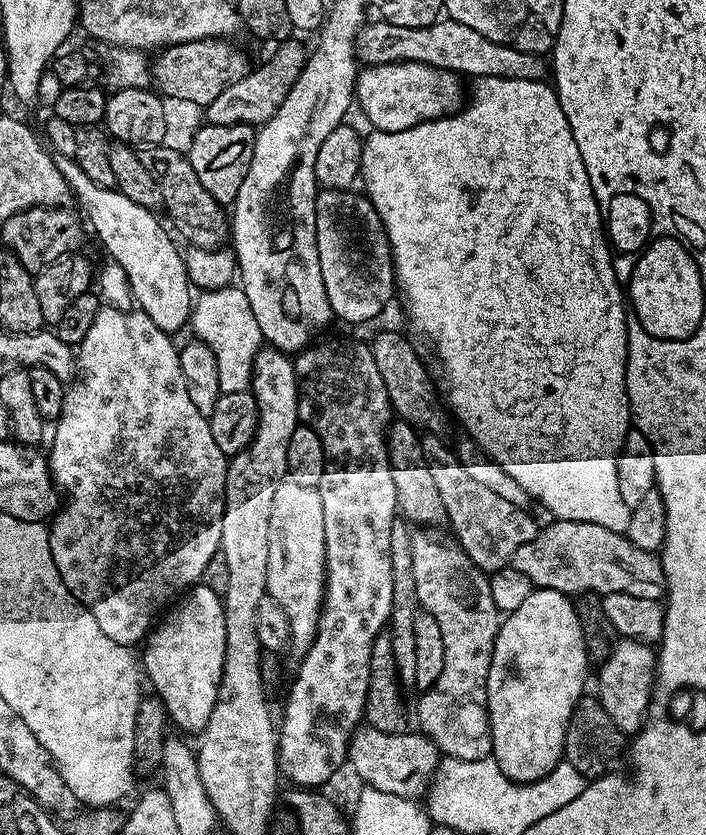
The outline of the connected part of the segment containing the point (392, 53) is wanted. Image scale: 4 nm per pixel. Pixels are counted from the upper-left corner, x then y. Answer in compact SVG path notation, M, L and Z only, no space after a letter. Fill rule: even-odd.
M441 18L428 27L400 27L374 20L364 25L356 36L357 61L365 67L416 61L446 69L456 75L473 79L482 77L515 78L523 81L544 80L548 74L547 59L518 50L515 45L488 40L460 22Z

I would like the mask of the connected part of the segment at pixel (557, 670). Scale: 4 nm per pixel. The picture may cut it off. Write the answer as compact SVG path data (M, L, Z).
M536 588L530 594L530 598L526 598L526 602L522 602L522 606L518 606L518 610L509 612L503 617L498 630L498 638L494 642L494 654L492 655L490 674L488 675L488 720L492 724L491 757L497 760L502 774L506 778L514 783L534 783L536 780L541 780L544 776L550 774L556 764L561 762L564 754L566 726L570 722L570 714L574 710L574 706L579 702L580 697L585 695L586 688L584 688L584 683L588 680L588 668L590 669L590 661L586 654L586 642L582 638L582 626L578 622L576 605L565 593L555 592L549 588Z

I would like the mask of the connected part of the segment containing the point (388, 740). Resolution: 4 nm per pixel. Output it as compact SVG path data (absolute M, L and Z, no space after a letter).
M360 726L353 731L348 742L347 763L364 779L369 788L386 790L402 798L416 800L428 792L436 775L438 749L434 741L416 730L386 734L377 728Z

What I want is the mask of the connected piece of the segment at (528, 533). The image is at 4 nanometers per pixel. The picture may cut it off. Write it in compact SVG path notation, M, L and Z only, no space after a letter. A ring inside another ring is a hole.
M424 434L420 437L422 454L426 454L426 466L430 466L430 475L433 476L434 482L438 486L438 495L442 497L442 506L446 506L447 523L452 524L452 532L456 535L453 536L455 543L459 544L460 549L486 574L494 573L499 568L511 565L512 555L516 553L518 546L526 546L526 542L535 538L538 523L536 524L536 520L531 516L531 511L528 508L519 508L514 506L514 502L506 502L506 498L500 497L499 494L493 494L487 486L482 486L477 480L470 478L470 474L466 474L466 464L461 464L459 455L453 449L451 452L440 439L441 437L436 434Z

